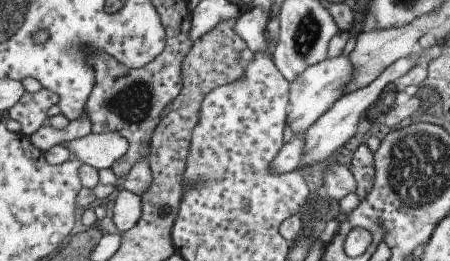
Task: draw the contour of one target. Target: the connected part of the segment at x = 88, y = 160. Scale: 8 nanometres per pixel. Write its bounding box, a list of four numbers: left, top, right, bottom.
[62,134,128,169]

